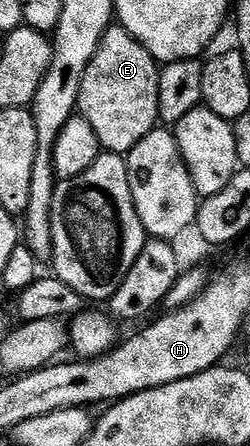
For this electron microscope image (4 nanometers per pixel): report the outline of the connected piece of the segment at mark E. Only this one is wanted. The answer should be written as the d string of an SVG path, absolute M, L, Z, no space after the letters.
M120 23L110 25L91 63L87 63L87 71L83 71L83 83L79 87L77 96L80 116L85 117L87 123L91 123L102 150L122 155L128 154L129 150L139 143L139 139L146 137L155 128L159 121L160 78L161 69L158 61Z

